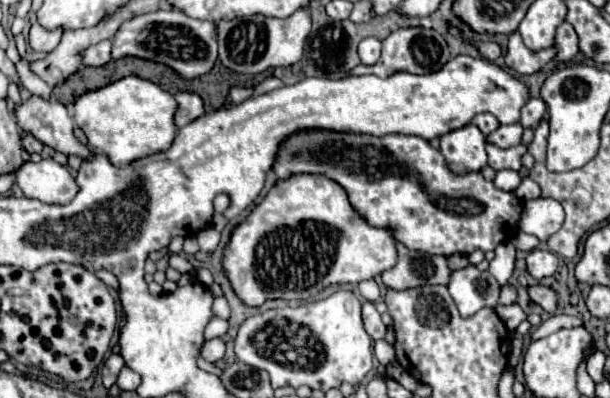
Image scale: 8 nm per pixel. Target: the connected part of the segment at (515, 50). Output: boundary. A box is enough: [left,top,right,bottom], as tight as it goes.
[506,31,556,75]

